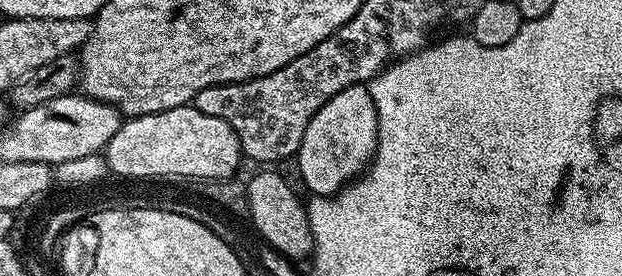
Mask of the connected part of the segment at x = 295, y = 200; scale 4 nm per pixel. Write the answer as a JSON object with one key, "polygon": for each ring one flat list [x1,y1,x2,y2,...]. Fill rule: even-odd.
{"polygon":[[273,169,258,171,261,172,247,183,252,230,286,260,308,260,313,253,313,234,303,199,301,203,302,196,293,191,291,185,287,185,284,174,276,175]]}

